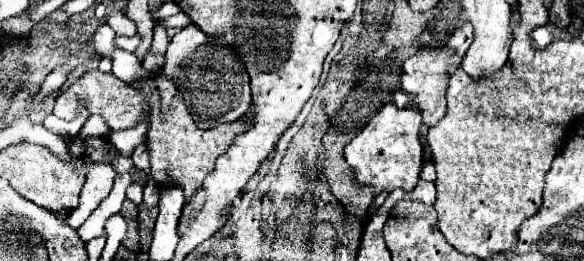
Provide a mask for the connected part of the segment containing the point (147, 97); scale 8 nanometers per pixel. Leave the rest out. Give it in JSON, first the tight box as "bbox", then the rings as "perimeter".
{"bbox":[53,70,247,198],"perimeter":[[[91,70],[77,78],[57,98],[53,114],[63,120],[73,120],[79,102],[83,102],[91,114],[103,116],[111,130],[131,128],[145,116],[149,120],[149,132],[145,142],[151,154],[151,174],[157,186],[161,188],[169,184],[181,184],[185,190],[185,198],[199,190],[203,178],[211,172],[211,166],[215,166],[215,158],[227,152],[231,138],[235,138],[239,130],[247,130],[247,126],[243,126],[243,122],[239,120],[231,124],[221,124],[211,130],[199,130],[191,114],[187,112],[177,86],[161,70],[141,86],[125,84],[119,78],[115,78],[113,72]]]}

